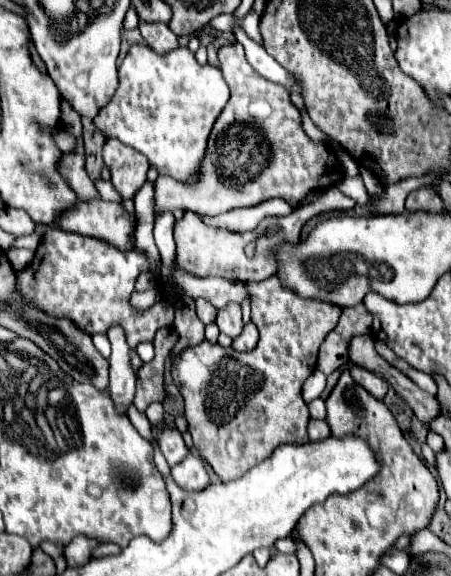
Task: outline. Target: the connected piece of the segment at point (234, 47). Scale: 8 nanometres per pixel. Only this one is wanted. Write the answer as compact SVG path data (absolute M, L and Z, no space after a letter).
M240 43L220 47L218 59L232 91L230 101L210 131L196 181L178 183L166 175L156 179L156 211L190 209L202 215L220 215L234 207L252 207L272 197L282 197L290 205L296 205L310 191L324 185L322 175L330 173L334 153L326 145L310 141L286 87L256 73L246 61Z

